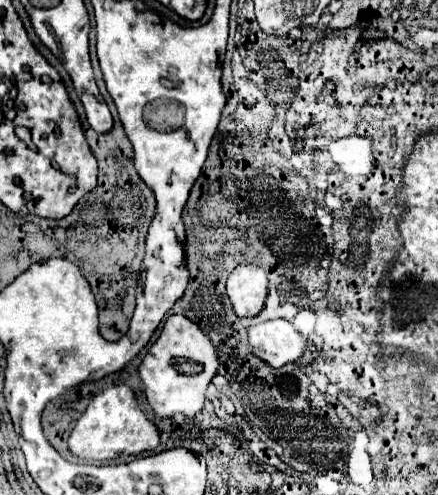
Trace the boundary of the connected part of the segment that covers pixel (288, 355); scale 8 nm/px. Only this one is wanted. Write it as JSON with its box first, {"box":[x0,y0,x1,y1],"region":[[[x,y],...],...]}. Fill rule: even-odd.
{"box":[248,319,308,367],"region":[[[284,319],[250,327],[248,339],[254,355],[272,367],[298,361],[308,347],[308,341]]]}

